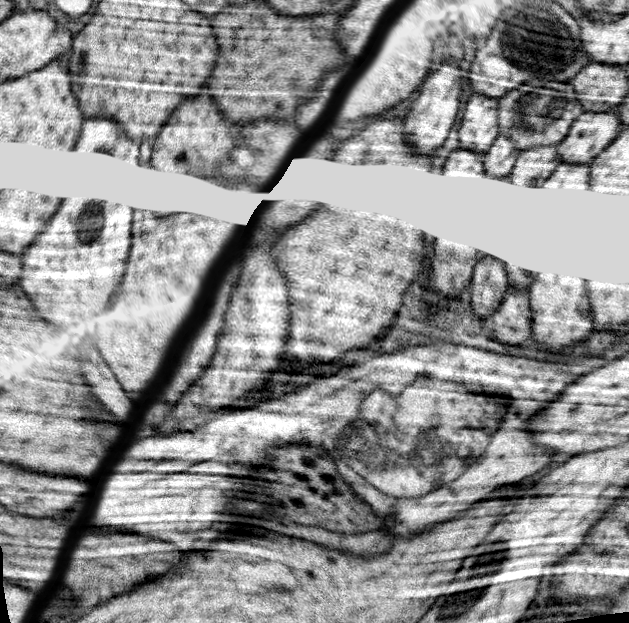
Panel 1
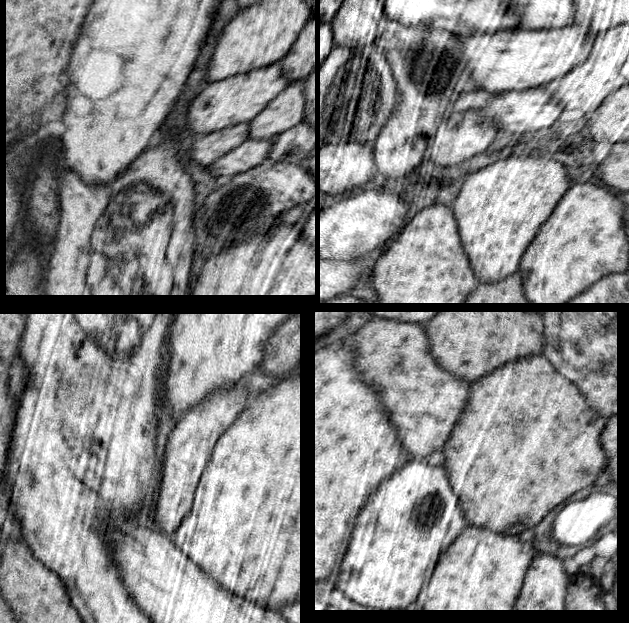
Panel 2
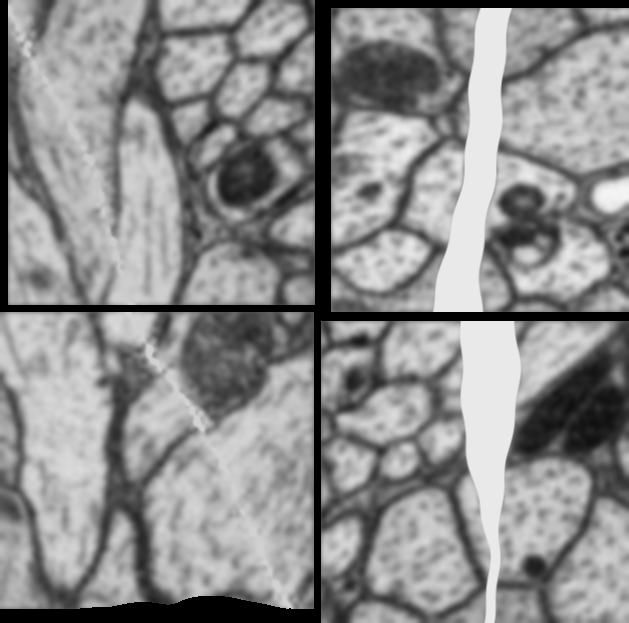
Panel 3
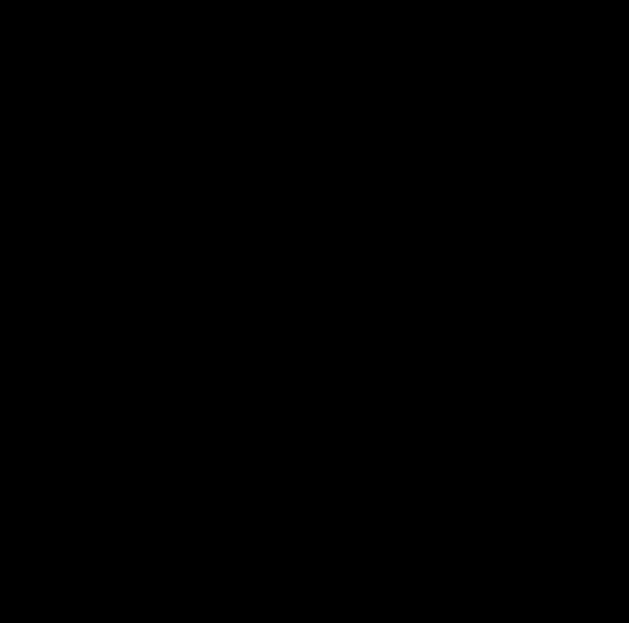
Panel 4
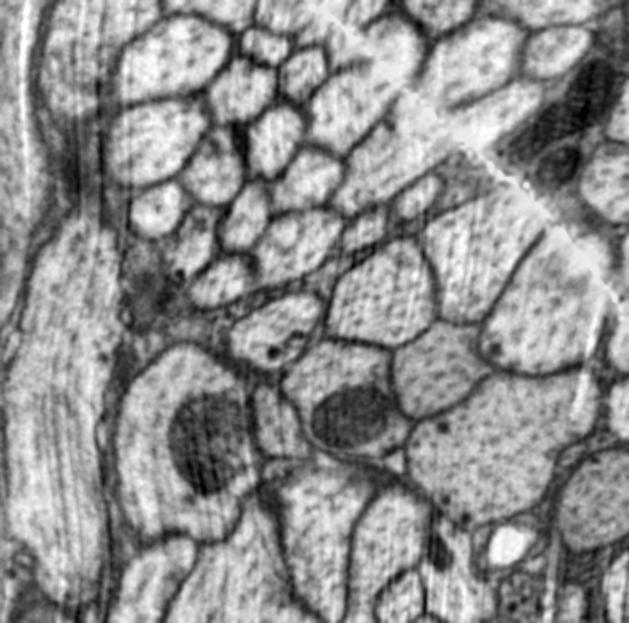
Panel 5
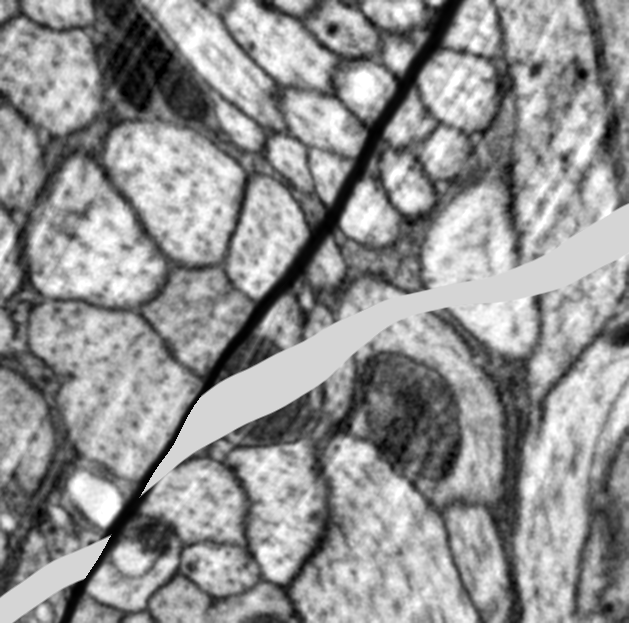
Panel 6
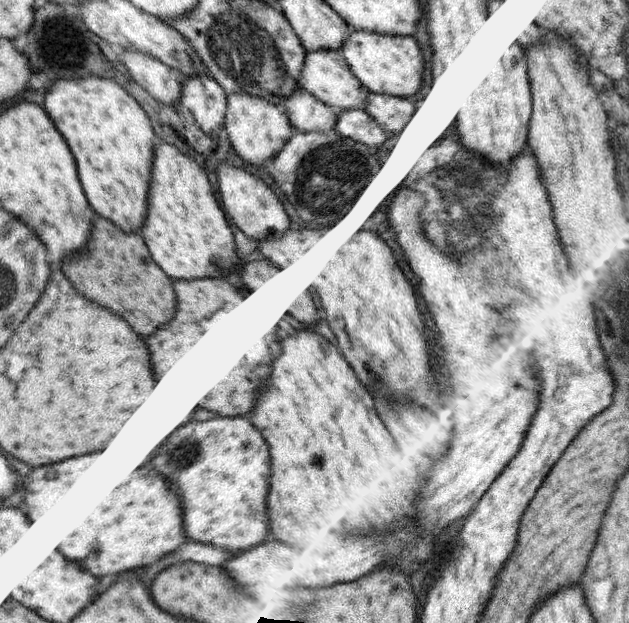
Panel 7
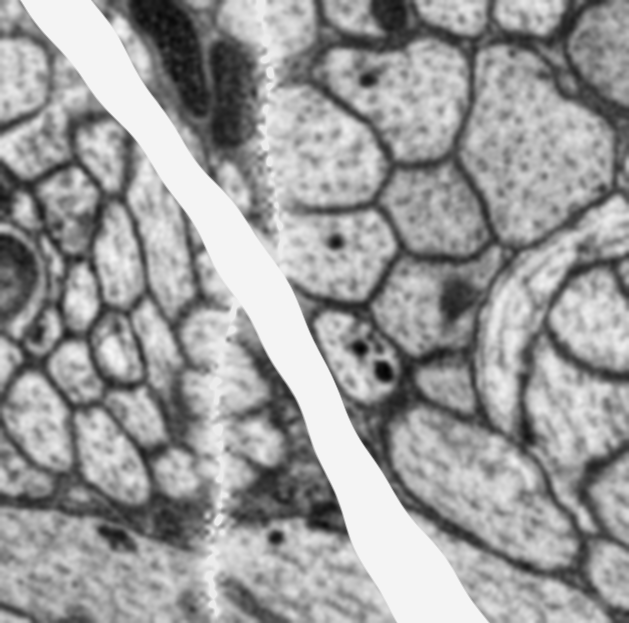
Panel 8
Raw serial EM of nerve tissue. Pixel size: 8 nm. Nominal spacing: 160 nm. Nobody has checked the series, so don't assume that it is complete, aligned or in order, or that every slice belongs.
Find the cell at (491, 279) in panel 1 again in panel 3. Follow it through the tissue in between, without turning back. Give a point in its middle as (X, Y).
(202, 155)

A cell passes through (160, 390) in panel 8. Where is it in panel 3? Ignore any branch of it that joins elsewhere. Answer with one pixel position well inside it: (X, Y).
(399, 411)

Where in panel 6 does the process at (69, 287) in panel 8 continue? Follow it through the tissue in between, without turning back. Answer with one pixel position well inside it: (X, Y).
(343, 29)

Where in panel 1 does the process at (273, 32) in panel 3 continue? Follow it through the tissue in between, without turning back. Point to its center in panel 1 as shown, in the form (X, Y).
(591, 133)

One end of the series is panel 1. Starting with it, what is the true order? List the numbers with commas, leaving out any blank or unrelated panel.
1, 2, 7, 3, 6, 5, 8

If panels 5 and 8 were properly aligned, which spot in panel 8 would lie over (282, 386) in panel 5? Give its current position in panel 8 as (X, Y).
(398, 335)

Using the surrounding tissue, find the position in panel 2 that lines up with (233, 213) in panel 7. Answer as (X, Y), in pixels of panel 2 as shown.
(349, 258)

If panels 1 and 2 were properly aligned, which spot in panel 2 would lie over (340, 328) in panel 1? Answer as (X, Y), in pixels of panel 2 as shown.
(201, 319)

